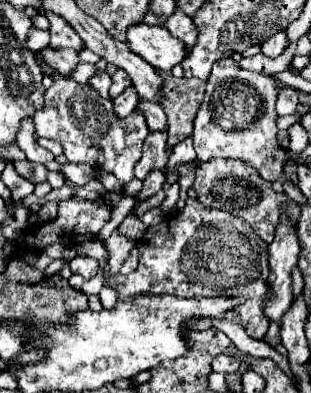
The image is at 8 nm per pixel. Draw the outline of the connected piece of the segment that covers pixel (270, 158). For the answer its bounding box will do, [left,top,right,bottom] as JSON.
[193,57,287,181]

